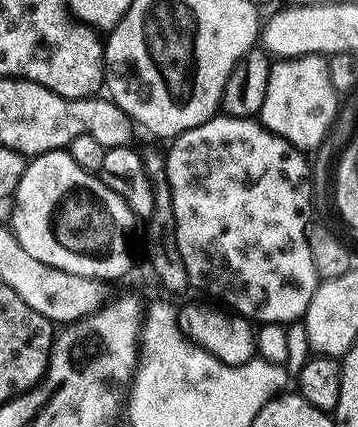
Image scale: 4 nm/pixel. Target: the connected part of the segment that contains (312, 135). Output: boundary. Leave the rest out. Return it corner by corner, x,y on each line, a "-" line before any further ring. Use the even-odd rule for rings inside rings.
306,54
300,58
280,58
272,61
269,72
269,88
265,88
265,104
261,104
257,115
269,132
281,136
289,144
304,152
315,152
326,140
335,117
340,110
341,98
333,88
333,80
329,80
328,59
321,54

